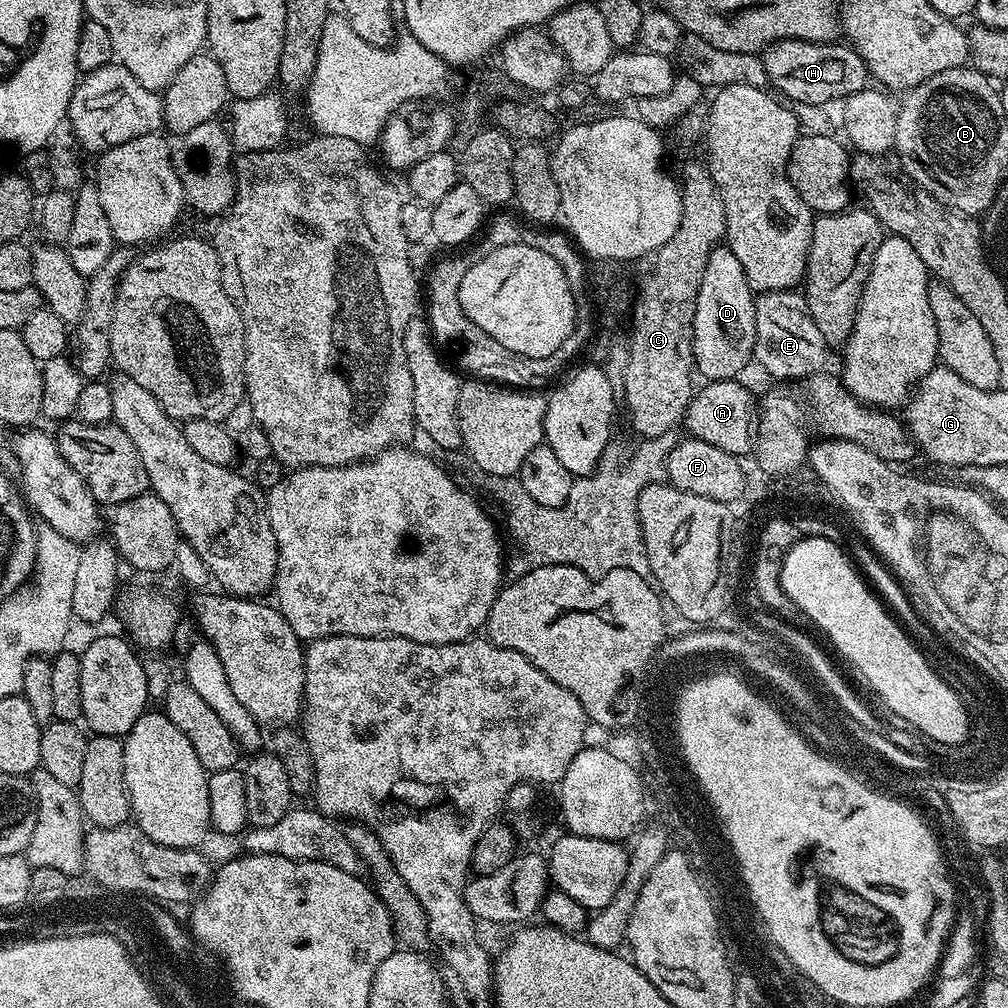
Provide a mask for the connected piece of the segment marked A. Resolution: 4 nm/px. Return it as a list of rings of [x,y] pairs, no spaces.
[[[739,379],[714,380],[705,383],[704,389],[693,395],[684,411],[683,427],[688,427],[693,439],[710,442],[718,450],[726,450],[730,455],[744,458],[754,448],[754,396]]]

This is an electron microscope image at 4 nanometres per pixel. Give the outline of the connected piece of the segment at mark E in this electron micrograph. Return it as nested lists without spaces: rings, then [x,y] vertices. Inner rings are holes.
[[[799,291],[761,292],[755,302],[753,361],[768,373],[797,380],[817,375],[826,360],[828,345],[809,314],[808,300]]]

